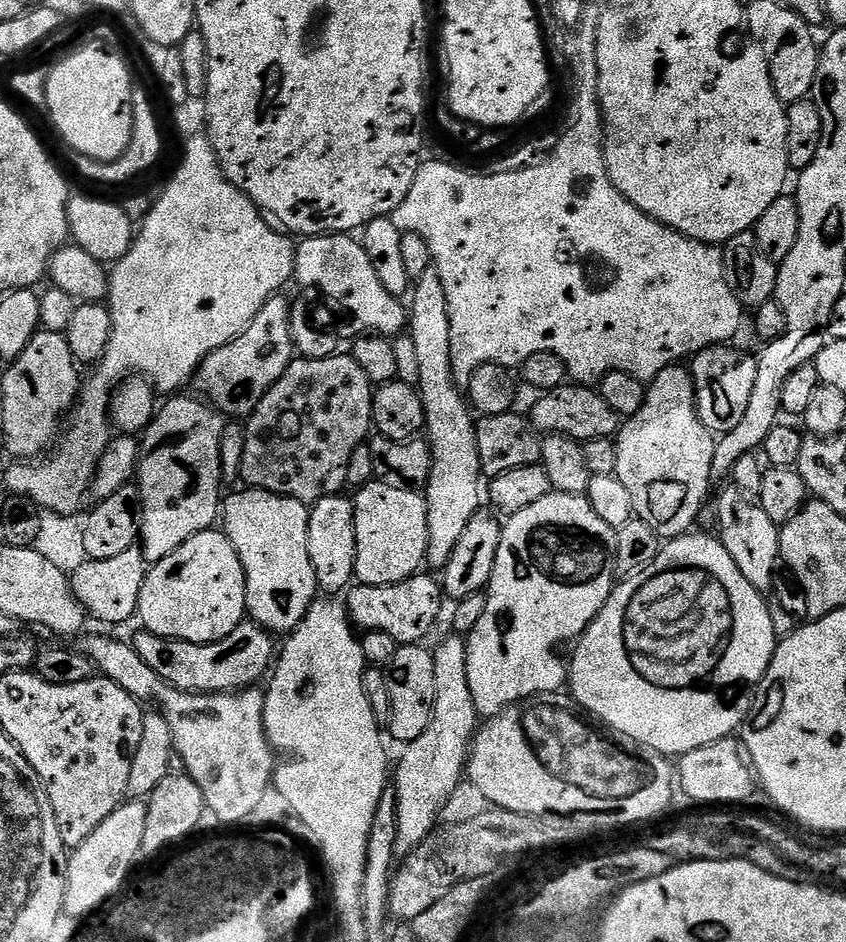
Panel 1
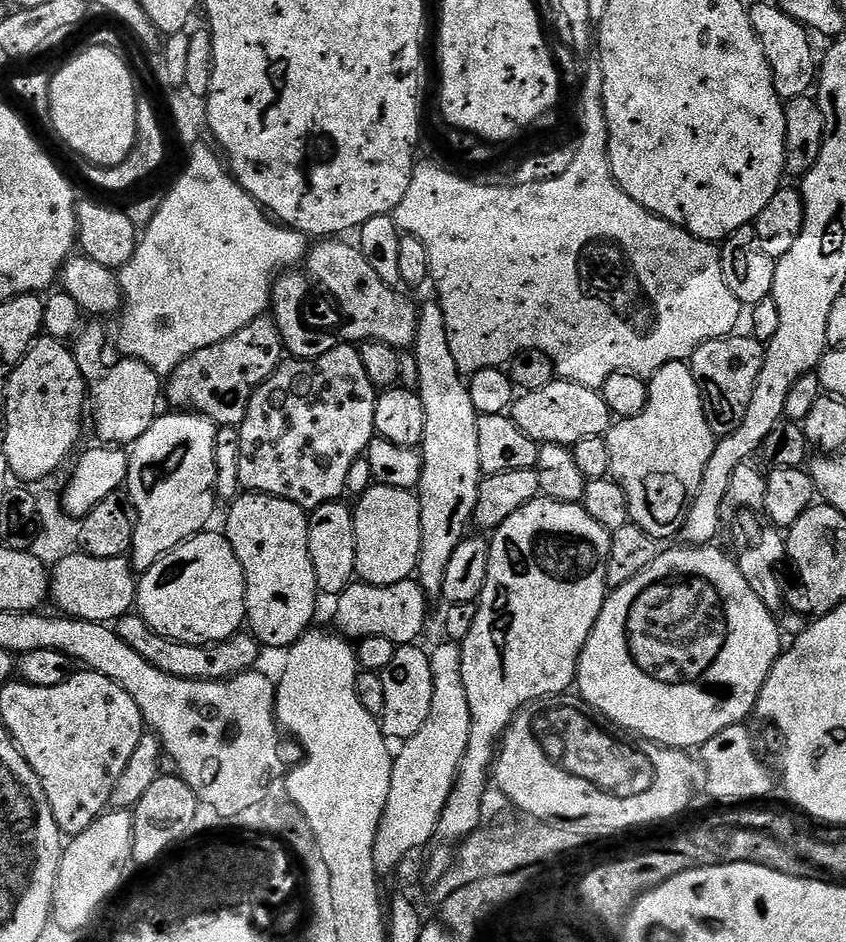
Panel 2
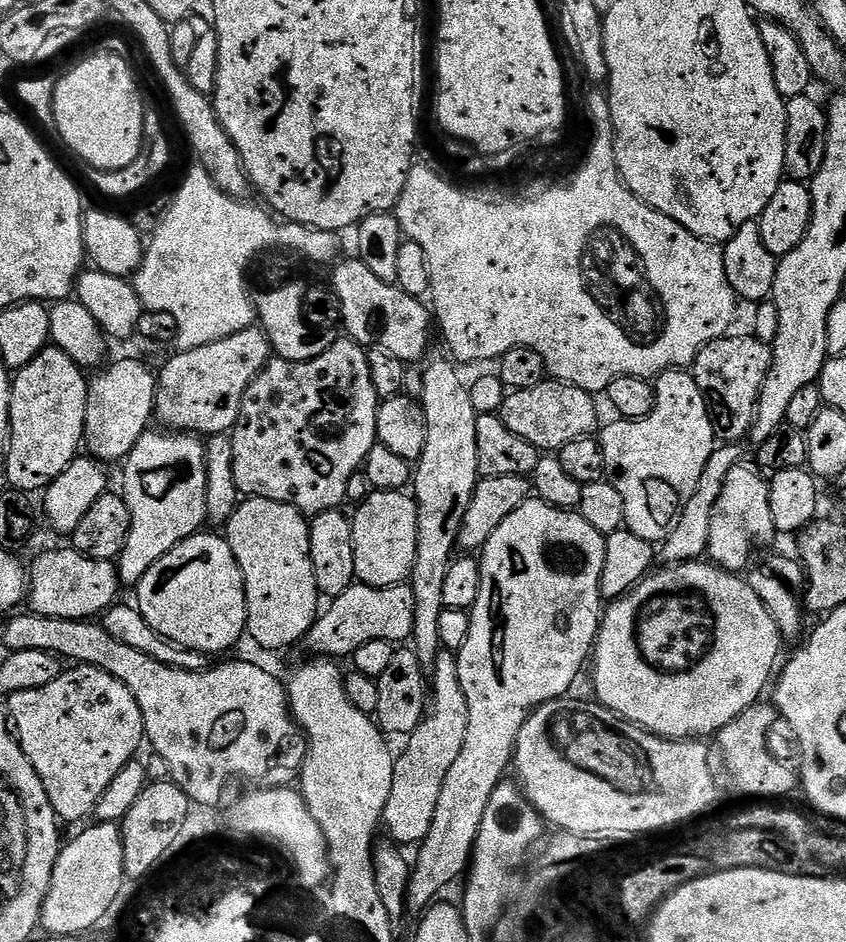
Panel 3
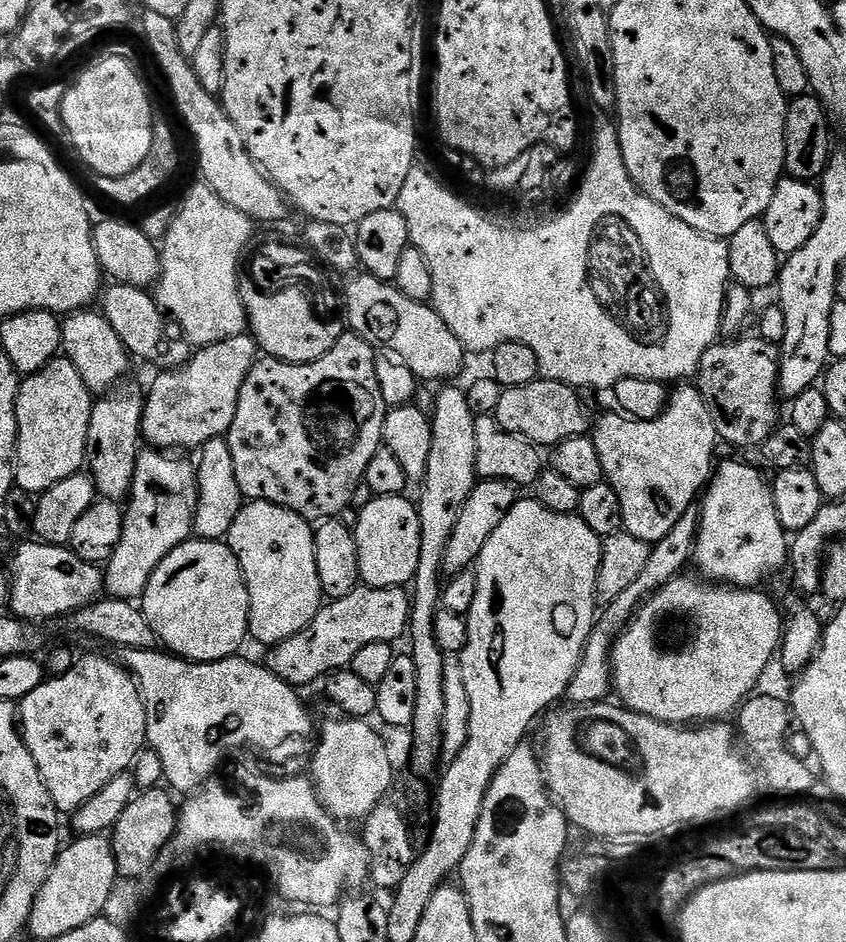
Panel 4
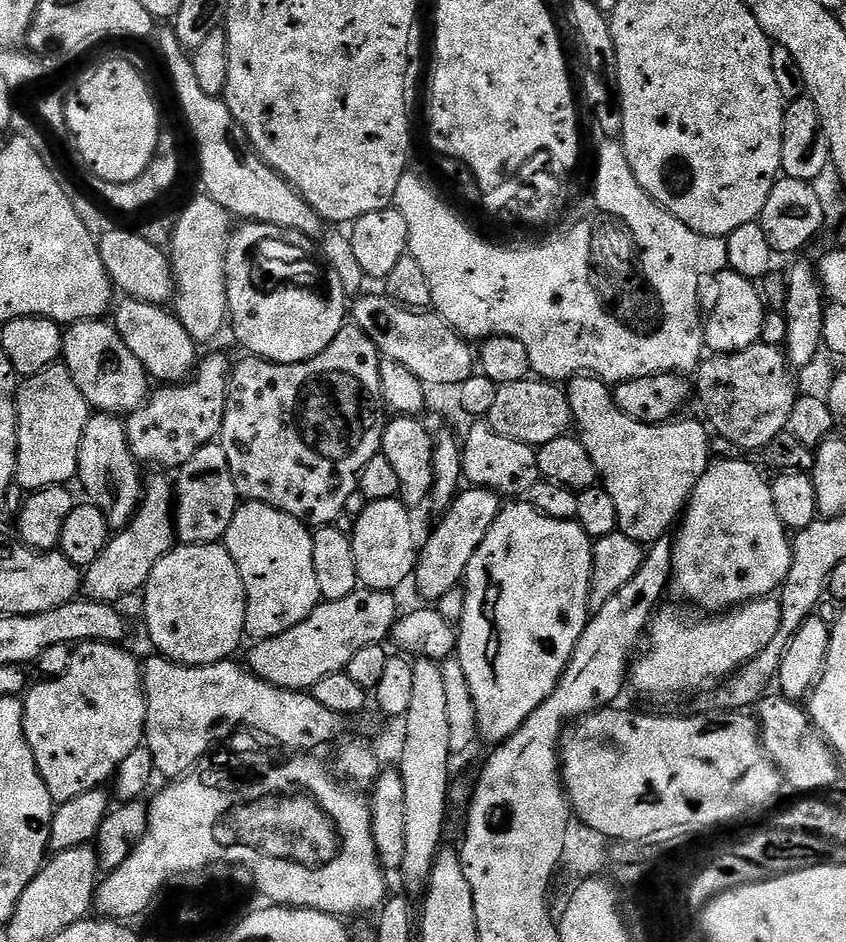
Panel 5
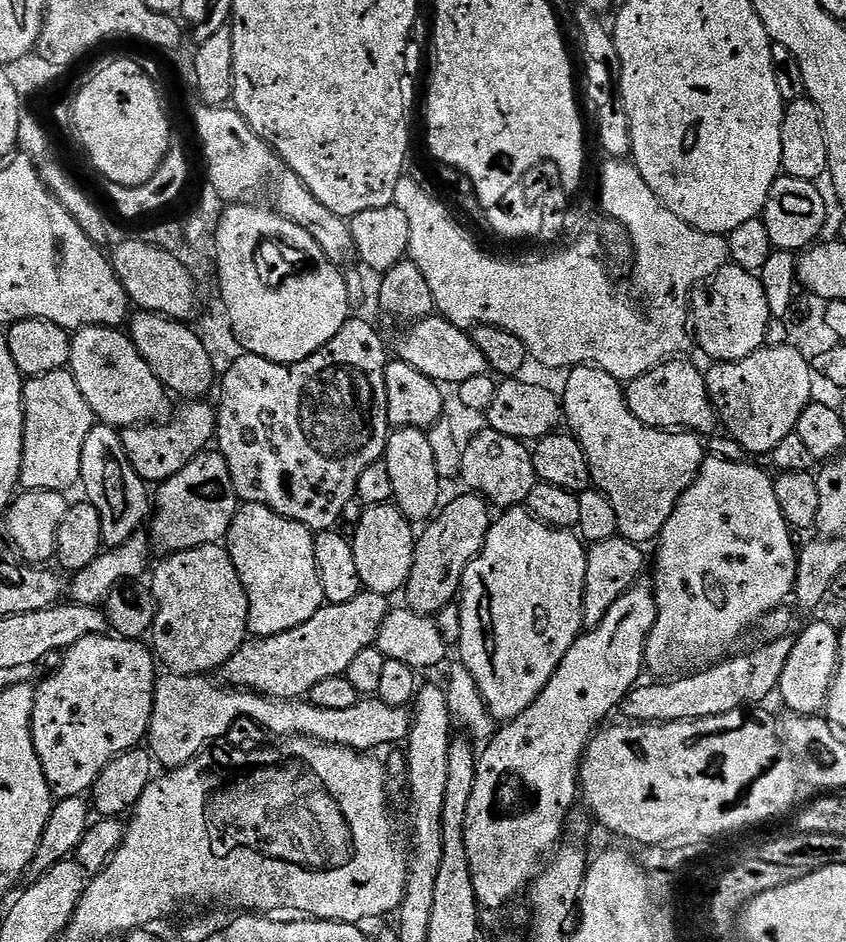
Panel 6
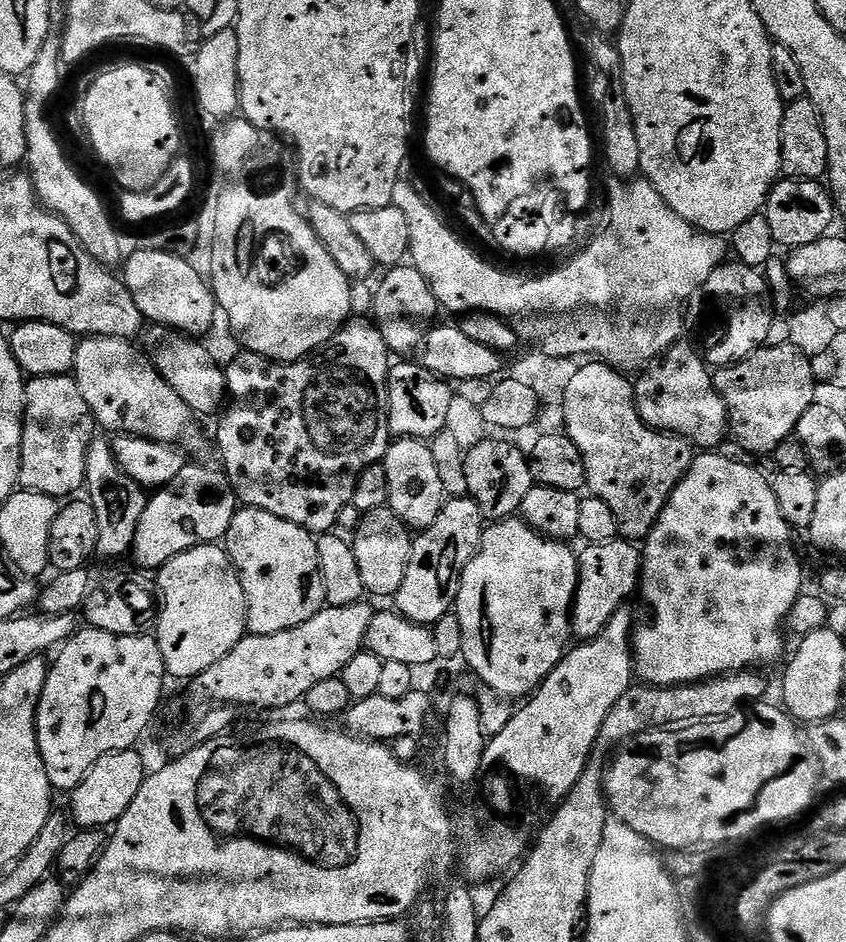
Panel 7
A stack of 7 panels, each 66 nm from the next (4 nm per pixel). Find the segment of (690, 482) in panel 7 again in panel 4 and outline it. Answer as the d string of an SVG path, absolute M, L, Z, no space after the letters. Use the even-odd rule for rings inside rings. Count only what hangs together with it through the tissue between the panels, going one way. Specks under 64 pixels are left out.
M728 460L713 471L699 505L700 525L696 535L696 545L692 551L691 563L703 579L733 588L755 589L767 576L772 576L790 560L790 536L782 522L778 522L778 510L774 510L774 498L769 481L760 477L756 468L743 464L740 460Z

